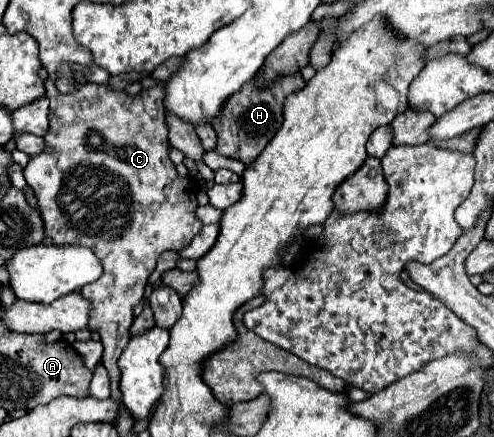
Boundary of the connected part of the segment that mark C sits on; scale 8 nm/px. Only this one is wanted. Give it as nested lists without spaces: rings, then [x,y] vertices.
[[[47,78],[45,88],[51,100],[49,130],[43,136],[45,150],[33,156],[23,172],[27,184],[35,190],[45,234],[59,246],[79,244],[91,248],[103,264],[101,278],[81,288],[81,294],[91,302],[89,328],[99,332],[103,342],[103,364],[111,376],[111,398],[121,402],[117,360],[129,342],[133,308],[143,300],[157,258],[165,250],[179,252],[201,230],[203,224],[195,216],[197,192],[191,178],[181,178],[169,160],[163,88],[143,90],[135,98],[125,90],[113,90],[109,84],[83,84],[77,92],[61,94],[55,88],[55,80]]]

